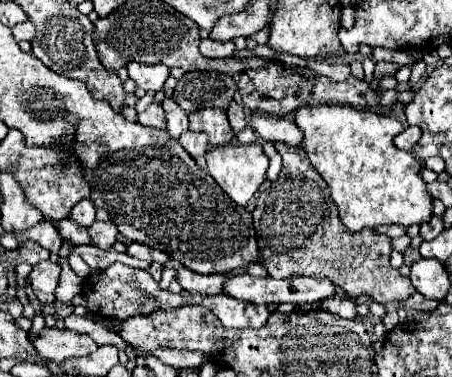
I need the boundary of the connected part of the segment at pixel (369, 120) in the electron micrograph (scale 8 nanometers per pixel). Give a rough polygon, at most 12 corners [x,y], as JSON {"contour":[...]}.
{"contour":[[349,105],[295,111],[349,231],[431,219],[403,125]]}

